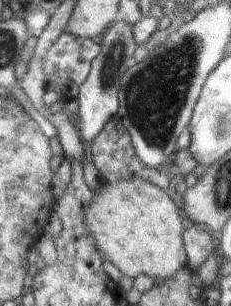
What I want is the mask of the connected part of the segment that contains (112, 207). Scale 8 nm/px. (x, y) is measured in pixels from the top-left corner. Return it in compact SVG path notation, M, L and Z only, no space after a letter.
M139 176L110 184L102 181L86 213L86 225L99 251L122 275L169 279L185 265L179 211L165 190L153 181Z

